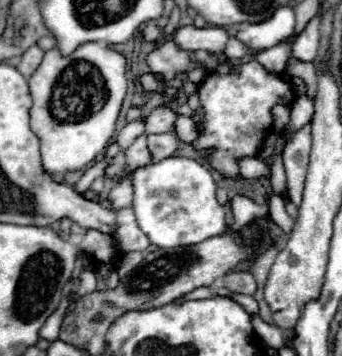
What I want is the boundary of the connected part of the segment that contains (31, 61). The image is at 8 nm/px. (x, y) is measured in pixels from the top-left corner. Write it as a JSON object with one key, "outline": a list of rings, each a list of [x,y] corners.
{"outline":[[[31,46],[31,48],[21,56],[21,62],[17,64],[17,70],[21,72],[21,76],[29,78],[29,76],[37,70],[37,66],[41,64],[41,60],[43,60],[43,50],[41,50],[39,46]]]}

